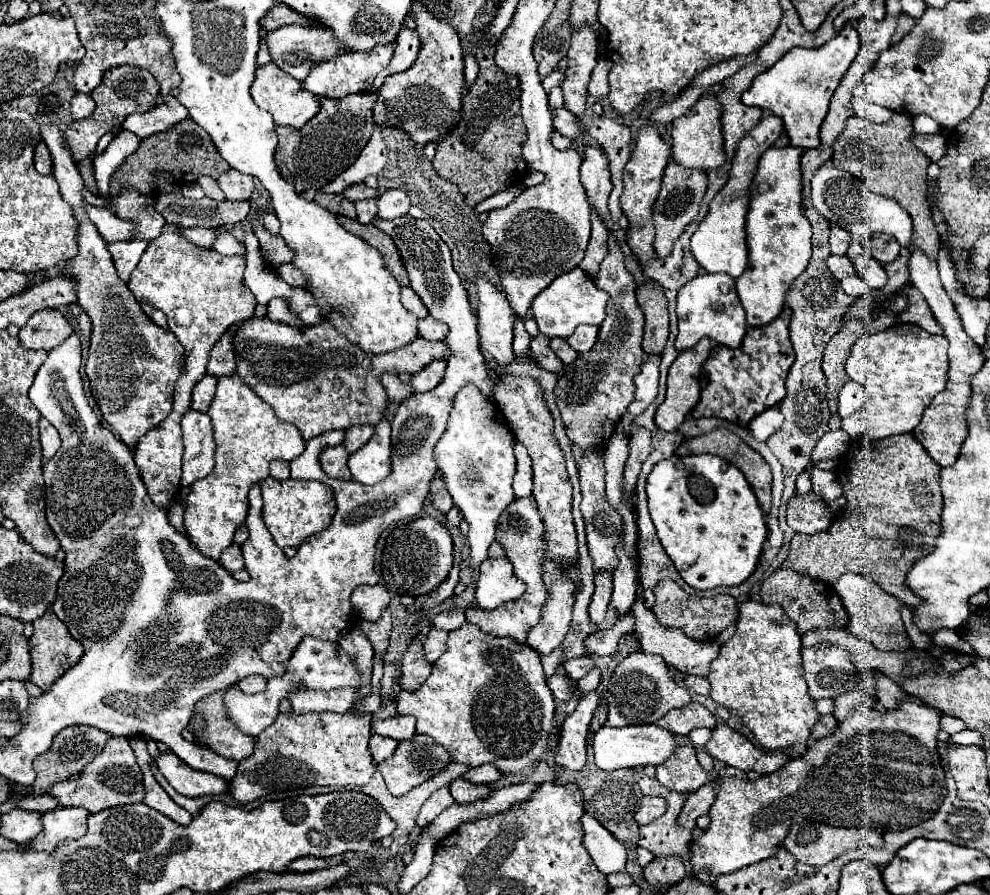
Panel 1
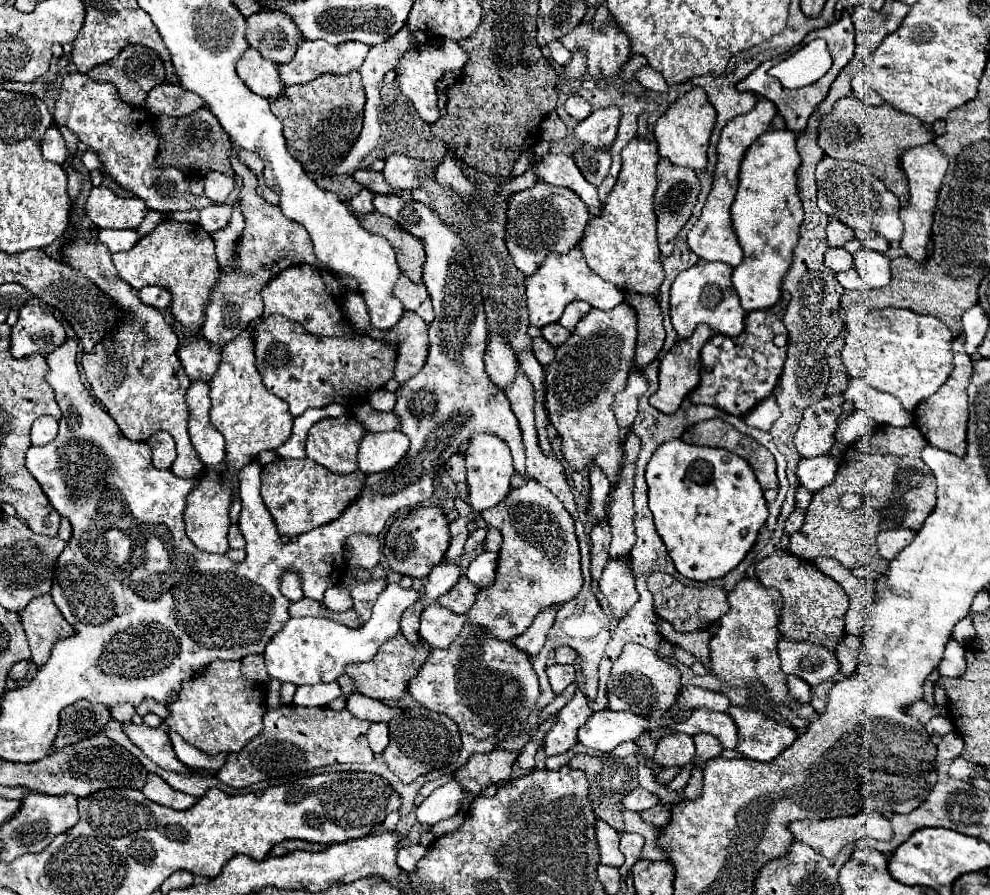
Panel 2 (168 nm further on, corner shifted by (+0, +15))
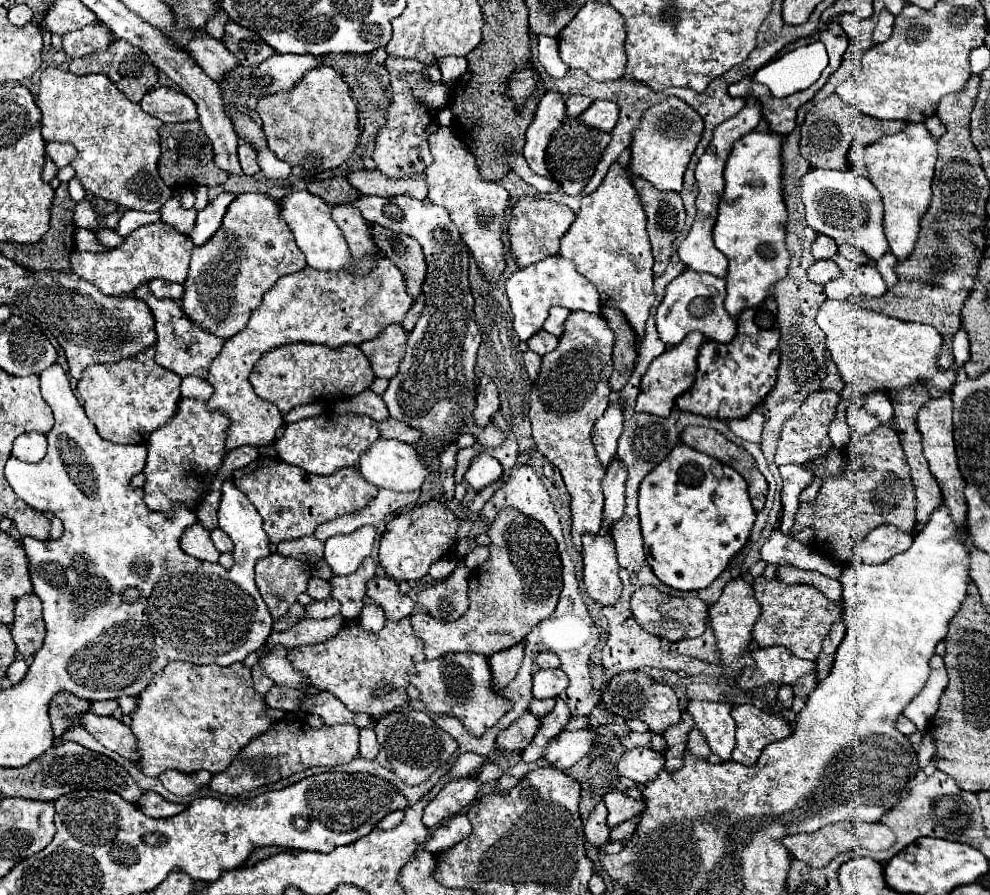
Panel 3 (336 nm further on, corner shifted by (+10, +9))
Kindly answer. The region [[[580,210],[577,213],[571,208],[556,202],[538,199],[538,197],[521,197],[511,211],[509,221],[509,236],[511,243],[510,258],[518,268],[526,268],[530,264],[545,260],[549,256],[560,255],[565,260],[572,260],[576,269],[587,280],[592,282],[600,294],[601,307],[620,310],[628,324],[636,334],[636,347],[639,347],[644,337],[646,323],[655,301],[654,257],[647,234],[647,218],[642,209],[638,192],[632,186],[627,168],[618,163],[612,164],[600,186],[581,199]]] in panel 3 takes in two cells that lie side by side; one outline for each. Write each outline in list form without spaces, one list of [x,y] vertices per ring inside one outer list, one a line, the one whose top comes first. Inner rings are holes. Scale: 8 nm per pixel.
[[[612,164],[600,186],[581,199],[568,232],[561,239],[559,255],[572,260],[576,269],[600,294],[601,307],[620,310],[636,334],[636,347],[644,337],[655,301],[654,257],[647,234],[647,218],[627,168]]]
[[[521,197],[511,211],[509,236],[511,243],[510,258],[518,268],[545,260],[549,256],[559,255],[561,239],[568,232],[575,219],[571,208],[556,202],[538,199],[538,197]]]

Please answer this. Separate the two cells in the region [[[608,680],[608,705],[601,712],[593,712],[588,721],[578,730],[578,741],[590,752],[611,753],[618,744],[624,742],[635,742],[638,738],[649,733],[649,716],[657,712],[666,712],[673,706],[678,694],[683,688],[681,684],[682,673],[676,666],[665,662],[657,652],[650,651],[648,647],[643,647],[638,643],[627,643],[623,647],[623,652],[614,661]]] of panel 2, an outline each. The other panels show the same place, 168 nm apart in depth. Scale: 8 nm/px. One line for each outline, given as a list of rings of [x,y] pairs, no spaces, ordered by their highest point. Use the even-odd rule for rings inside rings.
[[[627,643],[623,652],[614,661],[608,680],[608,705],[613,711],[627,711],[639,716],[649,717],[657,712],[666,712],[673,706],[683,688],[682,673],[676,666],[665,662],[657,652],[650,651],[638,643]]]
[[[610,709],[593,712],[578,730],[578,741],[590,752],[611,753],[618,744],[635,742],[649,733],[647,717]]]

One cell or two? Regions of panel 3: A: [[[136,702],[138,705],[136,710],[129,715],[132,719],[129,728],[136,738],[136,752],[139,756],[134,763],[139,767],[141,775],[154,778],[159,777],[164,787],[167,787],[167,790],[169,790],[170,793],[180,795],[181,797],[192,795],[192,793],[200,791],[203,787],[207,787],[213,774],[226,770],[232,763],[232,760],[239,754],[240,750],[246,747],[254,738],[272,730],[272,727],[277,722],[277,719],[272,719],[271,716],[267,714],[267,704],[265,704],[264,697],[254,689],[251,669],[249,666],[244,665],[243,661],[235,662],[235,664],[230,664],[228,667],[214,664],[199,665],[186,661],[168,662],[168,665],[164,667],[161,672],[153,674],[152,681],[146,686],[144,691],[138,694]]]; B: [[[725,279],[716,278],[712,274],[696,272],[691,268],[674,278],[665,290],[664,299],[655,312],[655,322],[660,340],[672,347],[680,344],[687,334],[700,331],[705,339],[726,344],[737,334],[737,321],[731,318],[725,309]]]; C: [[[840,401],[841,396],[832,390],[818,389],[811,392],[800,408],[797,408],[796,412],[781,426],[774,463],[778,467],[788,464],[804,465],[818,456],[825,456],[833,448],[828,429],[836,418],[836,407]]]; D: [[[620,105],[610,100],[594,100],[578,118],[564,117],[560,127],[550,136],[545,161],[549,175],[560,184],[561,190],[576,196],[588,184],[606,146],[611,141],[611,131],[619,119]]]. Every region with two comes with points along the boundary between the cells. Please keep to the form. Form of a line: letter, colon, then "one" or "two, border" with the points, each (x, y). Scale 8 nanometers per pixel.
A: two, border (212, 775), (204, 769), (189, 773), (168, 769), (160, 777)
B: one
C: one
D: two, border (579, 117), (585, 124), (610, 133)

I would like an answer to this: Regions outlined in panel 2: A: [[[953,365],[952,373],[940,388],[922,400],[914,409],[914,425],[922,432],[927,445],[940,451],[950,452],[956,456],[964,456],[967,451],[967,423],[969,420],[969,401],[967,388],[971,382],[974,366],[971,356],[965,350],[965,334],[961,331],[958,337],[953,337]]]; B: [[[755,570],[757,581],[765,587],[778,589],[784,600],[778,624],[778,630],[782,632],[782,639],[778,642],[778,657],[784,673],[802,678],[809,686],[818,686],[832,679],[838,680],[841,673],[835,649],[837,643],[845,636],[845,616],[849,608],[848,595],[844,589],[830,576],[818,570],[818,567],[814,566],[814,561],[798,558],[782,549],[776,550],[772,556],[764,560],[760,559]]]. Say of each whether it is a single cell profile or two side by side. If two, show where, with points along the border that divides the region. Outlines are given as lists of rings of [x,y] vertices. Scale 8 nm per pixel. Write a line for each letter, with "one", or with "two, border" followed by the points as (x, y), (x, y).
A: one
B: two, border (782, 637), (792, 640), (806, 640), (834, 651)

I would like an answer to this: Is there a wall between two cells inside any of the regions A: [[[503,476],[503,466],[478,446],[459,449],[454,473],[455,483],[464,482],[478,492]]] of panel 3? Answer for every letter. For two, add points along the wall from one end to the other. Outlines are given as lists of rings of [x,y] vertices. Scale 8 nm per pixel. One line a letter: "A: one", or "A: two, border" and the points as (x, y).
A: two, border (480, 449), (467, 467), (463, 475), (464, 481)

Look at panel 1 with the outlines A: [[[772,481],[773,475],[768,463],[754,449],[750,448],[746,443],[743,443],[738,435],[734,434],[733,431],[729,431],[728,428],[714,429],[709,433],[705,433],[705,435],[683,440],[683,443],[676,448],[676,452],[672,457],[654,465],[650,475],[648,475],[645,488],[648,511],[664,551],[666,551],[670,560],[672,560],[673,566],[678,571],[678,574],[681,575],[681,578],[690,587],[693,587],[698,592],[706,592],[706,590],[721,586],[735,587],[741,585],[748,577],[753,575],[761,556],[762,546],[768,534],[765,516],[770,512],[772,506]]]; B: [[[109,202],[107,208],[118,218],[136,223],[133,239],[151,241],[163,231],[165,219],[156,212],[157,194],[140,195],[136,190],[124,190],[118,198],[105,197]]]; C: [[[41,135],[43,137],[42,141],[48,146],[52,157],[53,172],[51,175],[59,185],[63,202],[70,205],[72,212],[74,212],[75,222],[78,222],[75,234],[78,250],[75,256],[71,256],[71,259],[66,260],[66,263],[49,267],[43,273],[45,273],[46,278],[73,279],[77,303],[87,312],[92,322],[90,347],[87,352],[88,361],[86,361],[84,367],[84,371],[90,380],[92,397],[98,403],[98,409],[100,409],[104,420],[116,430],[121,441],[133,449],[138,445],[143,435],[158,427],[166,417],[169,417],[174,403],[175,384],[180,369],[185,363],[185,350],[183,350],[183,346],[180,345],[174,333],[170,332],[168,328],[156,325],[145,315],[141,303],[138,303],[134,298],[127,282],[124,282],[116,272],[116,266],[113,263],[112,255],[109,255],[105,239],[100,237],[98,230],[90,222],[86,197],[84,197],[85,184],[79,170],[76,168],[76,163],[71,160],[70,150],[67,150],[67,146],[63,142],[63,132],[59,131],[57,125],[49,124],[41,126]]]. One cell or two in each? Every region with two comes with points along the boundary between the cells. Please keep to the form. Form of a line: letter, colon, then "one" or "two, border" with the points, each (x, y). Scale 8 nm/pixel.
A: two, border (675, 454), (716, 454), (733, 464), (745, 477), (761, 511), (765, 515)
B: one
C: one

